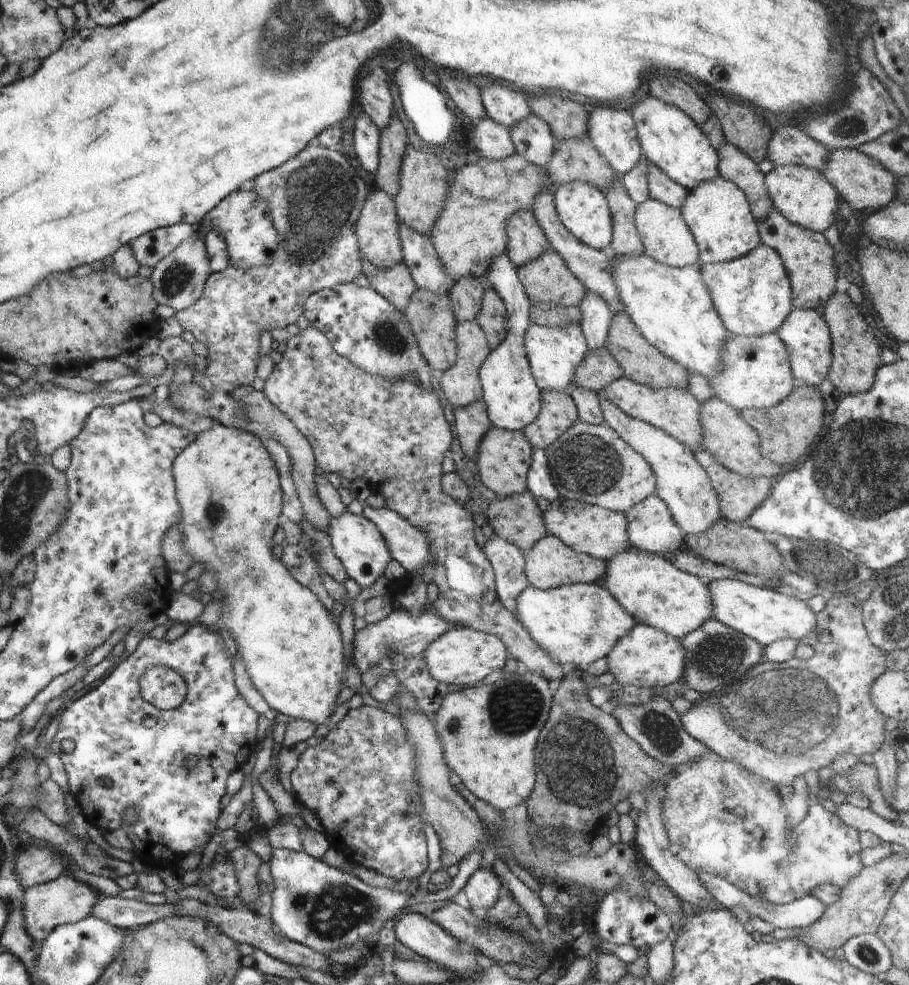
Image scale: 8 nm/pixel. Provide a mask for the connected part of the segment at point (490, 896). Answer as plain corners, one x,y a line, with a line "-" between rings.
477,870
463,888
471,908
491,908
499,901
502,880
492,870

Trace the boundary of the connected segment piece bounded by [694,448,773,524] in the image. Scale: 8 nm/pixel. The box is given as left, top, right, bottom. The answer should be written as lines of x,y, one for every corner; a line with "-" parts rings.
701,448
694,451
698,464
710,477
720,503
720,514
726,520
743,524
768,498
772,482
766,477
743,477
724,468
712,454

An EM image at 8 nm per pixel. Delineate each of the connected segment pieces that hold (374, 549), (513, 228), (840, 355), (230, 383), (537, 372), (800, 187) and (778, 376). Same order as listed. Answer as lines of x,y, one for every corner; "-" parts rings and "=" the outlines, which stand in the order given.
347,511
344,515
332,519
329,525
330,540
336,557
340,559
348,577
354,580
362,589
372,586
380,576
384,574
388,562
390,562
390,550
386,546
384,536
366,517
351,514
=
528,209
514,212
508,218
506,234
506,254
516,268
536,260
550,248
550,243
540,224
536,222
534,213
=
836,291
824,304
822,315
831,336
832,362
827,377
834,387
844,395
861,394
867,392
875,382
875,375
883,363
881,362
881,348
873,336
873,330
867,325
846,293
=
320,144
306,145
291,160
260,174
248,186
256,197
267,201
273,228
279,237
279,246
272,259
260,267
244,269
229,265
221,272
211,273
200,299
175,314
175,320
183,331
192,333
196,341
204,343
208,348
208,369
205,374
216,388
221,388
226,394
232,393
237,387
251,385
257,377
259,343
265,331
284,329
295,324
304,311
306,300
313,293
335,288
338,284
353,283
362,273
363,255
359,249
355,224
369,190
358,176
354,161
336,149
328,149
=
531,323
524,338
531,373
536,381
536,386
541,391
567,392
571,387
574,387
574,384
572,384
574,372
580,366
580,362
585,360
589,351
581,326
568,324
564,328
560,328
544,327
=
804,165
774,167
765,174
765,185
773,206
791,223
819,233
826,232
834,224
840,195
819,170
=
728,331
728,338
724,340
724,352
720,374
710,380
714,397
718,397
724,404
737,411
743,411
745,408
773,407
793,392
796,383
792,378
784,343
777,333
736,336

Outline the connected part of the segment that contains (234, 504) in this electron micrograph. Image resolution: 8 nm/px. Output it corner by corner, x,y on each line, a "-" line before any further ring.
216,425
209,430
203,431
197,438
184,448
183,452
174,460
173,478
177,491
177,500
181,507
181,532
183,533
185,551
193,559
206,566
206,571
212,571
217,577
217,590
223,590
223,598
226,605
223,607
223,614
217,625
217,628
226,627
232,632
232,636
237,642
238,652
242,654
243,663
246,666
247,674
252,679
254,686
264,697
264,700
270,705
271,712
277,711
290,718
301,719
305,722
312,722
319,725
326,724
333,716
336,701
339,693
343,690
342,683
346,678
346,669
344,665
344,642
339,624
334,621
331,612
328,611
319,597
308,588
301,586
292,574
284,567
279,558
274,558
272,537
279,527
279,520
282,518
281,511
284,501
283,489
281,488
279,471
268,450
264,447
261,440
250,431
239,429
237,427
226,427
225,425

